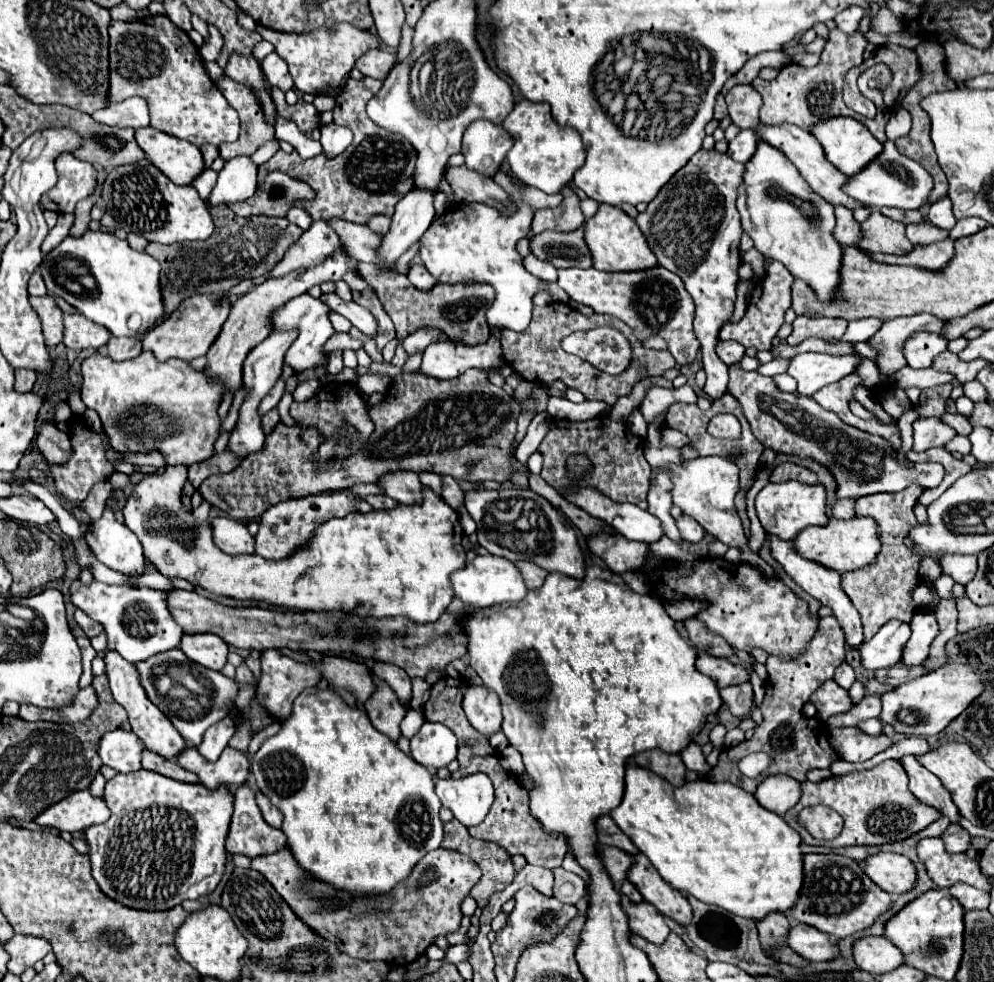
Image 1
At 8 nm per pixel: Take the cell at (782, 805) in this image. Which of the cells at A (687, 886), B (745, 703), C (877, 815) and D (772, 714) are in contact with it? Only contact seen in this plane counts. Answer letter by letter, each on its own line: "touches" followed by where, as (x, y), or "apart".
A: touches (765, 807)
B: apart
C: touches (797, 801)
D: touches (775, 776)

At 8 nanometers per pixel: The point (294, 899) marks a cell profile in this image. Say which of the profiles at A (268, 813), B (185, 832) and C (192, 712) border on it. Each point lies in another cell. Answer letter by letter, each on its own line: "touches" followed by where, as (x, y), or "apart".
A: apart
B: apart
C: apart

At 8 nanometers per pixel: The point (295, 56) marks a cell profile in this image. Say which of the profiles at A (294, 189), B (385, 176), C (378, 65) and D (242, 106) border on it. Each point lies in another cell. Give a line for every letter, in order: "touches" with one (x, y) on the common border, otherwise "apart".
A: apart
B: touches (342, 89)
C: touches (363, 53)
D: apart

